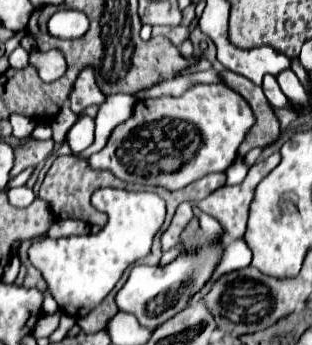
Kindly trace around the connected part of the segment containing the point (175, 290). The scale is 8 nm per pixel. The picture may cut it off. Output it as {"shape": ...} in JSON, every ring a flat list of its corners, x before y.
{"shape":[[205,242,205,250,201,250,201,258,181,258,179,256,167,266,135,266,129,274,129,280,115,296,117,308,121,312,133,314,141,326,155,328,163,324,165,320,181,312,187,306,189,298,201,290,201,286,213,272,219,260,219,254,221,254,221,244]]}

